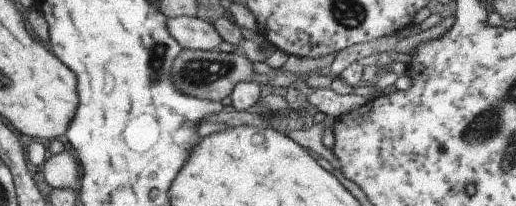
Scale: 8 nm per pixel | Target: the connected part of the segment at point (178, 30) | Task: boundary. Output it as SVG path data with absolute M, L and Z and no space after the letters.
M180 16L169 19L174 37L188 50L218 50L224 43L216 23L197 16Z

